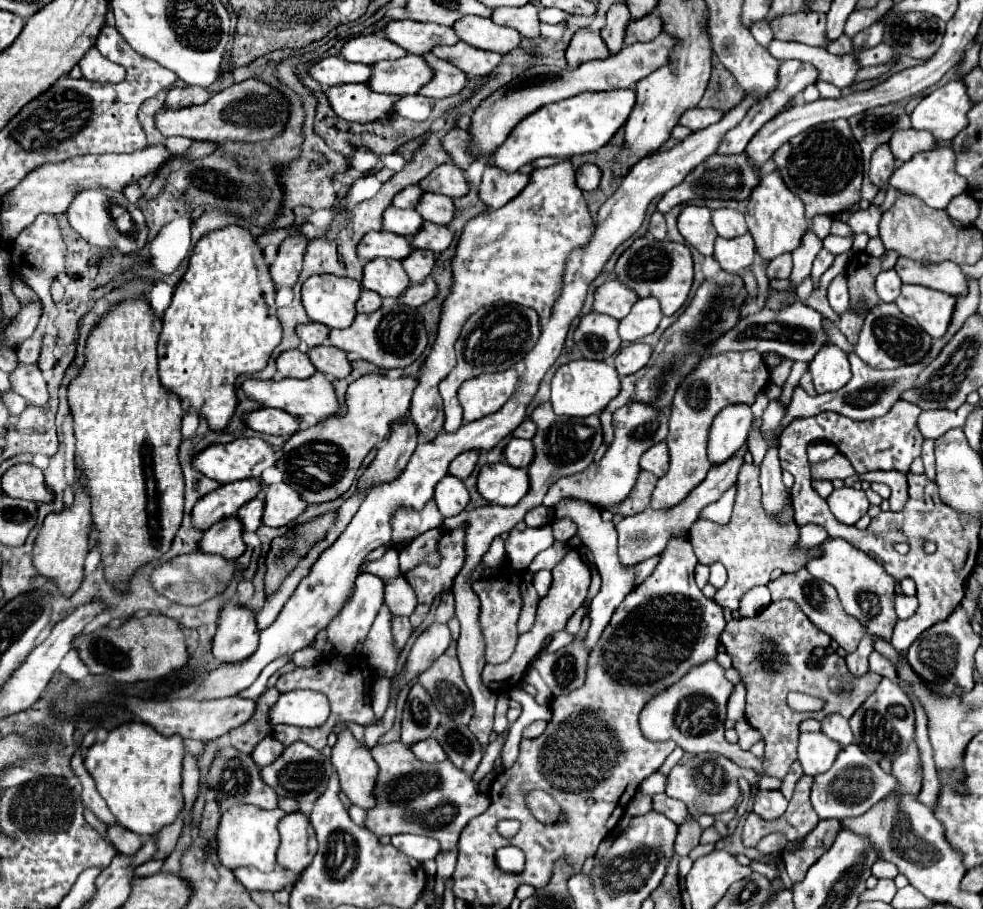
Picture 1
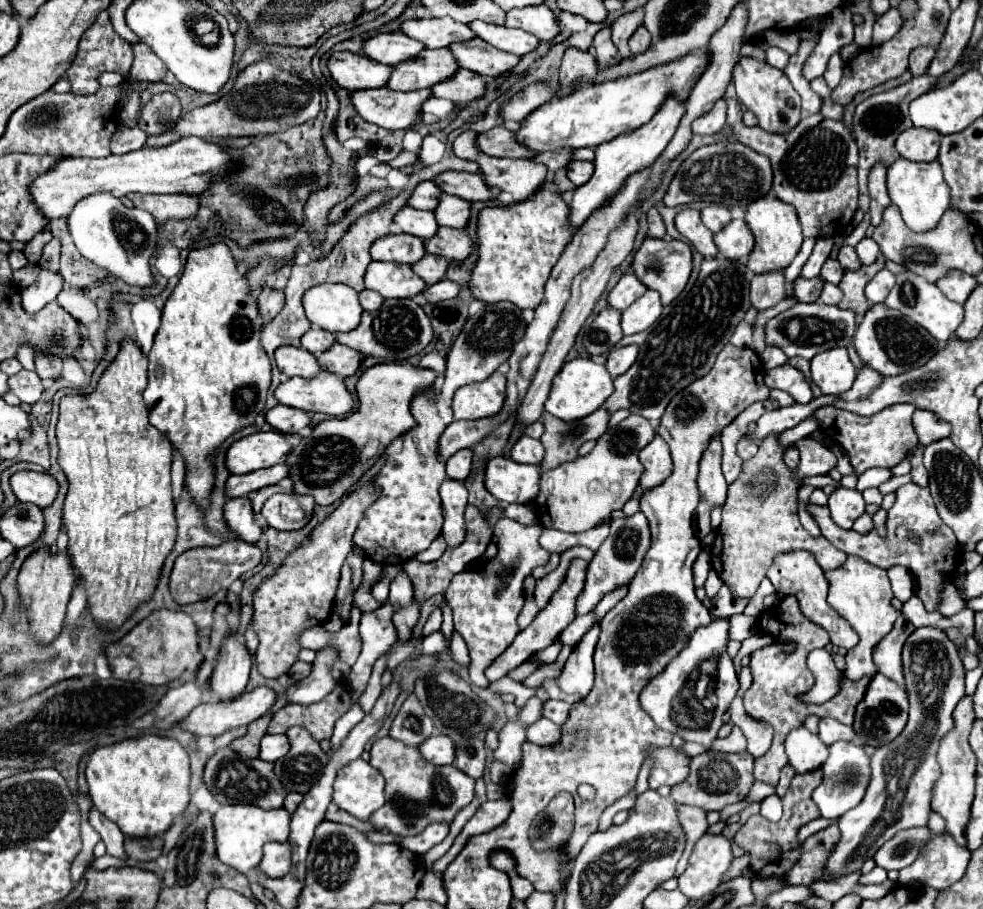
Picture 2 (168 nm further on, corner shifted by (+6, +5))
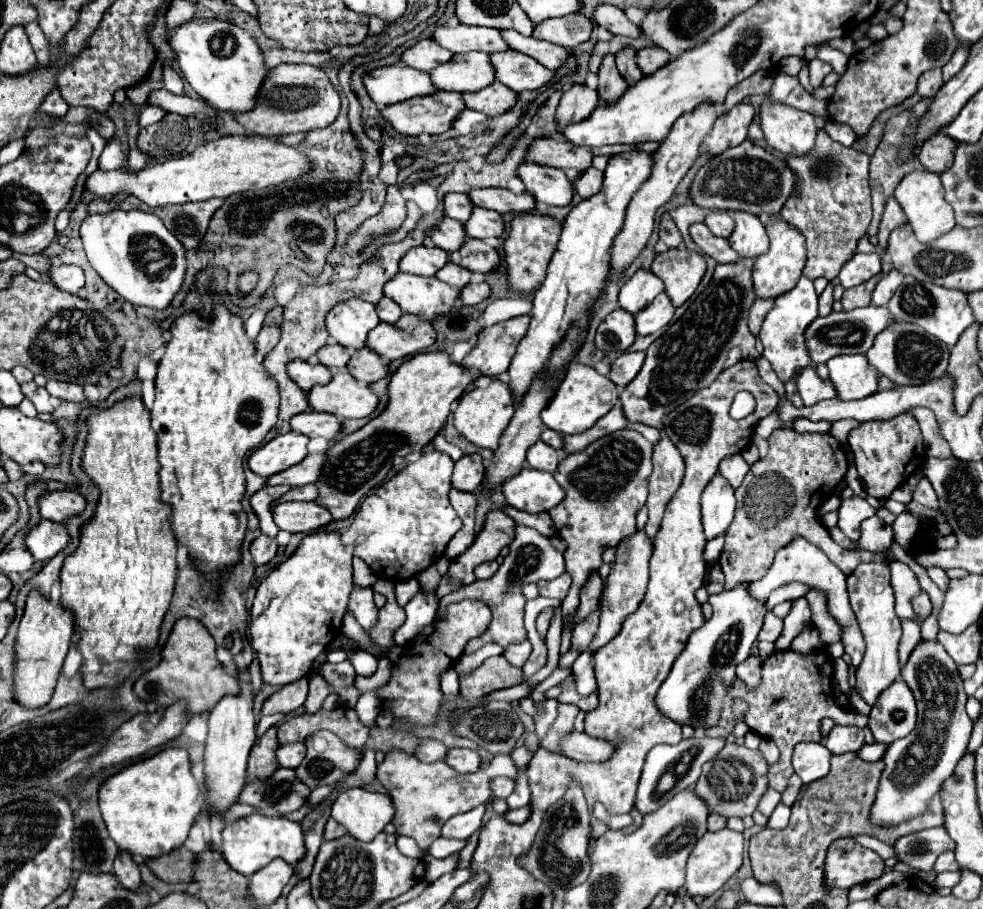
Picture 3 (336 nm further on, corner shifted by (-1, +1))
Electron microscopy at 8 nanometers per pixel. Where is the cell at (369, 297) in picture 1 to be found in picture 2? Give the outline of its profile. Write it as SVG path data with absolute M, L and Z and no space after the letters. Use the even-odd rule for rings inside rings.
M363 290L363 292L359 292L359 302L361 302L363 310L371 312L371 310L377 310L381 306L383 298L381 298L381 294L377 294L373 290Z

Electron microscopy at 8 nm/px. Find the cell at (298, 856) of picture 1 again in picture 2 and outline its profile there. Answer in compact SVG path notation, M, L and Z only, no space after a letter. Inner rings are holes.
M289 840L265 844L263 860L259 864L259 870L263 870L271 878L281 878L291 868L291 856L293 856L293 850L291 850Z

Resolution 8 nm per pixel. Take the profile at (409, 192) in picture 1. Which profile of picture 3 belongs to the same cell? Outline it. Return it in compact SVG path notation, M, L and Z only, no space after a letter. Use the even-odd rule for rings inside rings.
M452 192L450 196L444 198L444 210L446 210L446 214L450 218L460 220L460 222L466 222L470 218L472 208L474 208L474 204L472 204L472 200L470 200L468 194L454 194Z

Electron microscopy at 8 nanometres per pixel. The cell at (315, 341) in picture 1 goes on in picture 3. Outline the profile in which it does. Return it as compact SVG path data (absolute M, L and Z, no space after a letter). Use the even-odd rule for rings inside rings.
M328 344L328 346L322 348L322 352L316 354L318 362L328 366L328 368L344 368L350 362L352 356L354 356L354 350L352 348L344 348L340 344L332 344L332 346Z

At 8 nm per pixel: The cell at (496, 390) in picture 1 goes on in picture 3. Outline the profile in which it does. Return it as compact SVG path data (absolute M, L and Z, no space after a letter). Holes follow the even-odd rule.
M496 380L496 382L490 382L490 386L486 386L486 388L474 388L466 394L462 394L462 398L458 400L458 406L454 410L454 426L474 446L496 450L498 440L500 440L504 428L508 426L512 414L514 414L512 394L508 392L508 386L504 382Z

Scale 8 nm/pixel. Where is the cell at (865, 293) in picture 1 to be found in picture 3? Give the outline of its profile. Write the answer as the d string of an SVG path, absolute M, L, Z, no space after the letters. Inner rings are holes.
M874 276L868 282L864 282L864 284L856 286L856 288L844 290L844 294L842 294L842 306L844 306L844 310L852 310L852 308L858 308L858 306L868 306L872 290L878 284L878 280L880 280L880 276Z

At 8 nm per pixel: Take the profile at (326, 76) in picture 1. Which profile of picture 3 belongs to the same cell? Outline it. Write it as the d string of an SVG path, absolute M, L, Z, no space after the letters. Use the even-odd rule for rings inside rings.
M386 66L386 68L378 68L370 74L364 76L364 84L366 90L370 94L370 98L380 106L390 106L390 104L398 104L416 96L432 96L436 92L440 92L440 88L436 88L430 80L428 72L410 68L410 66Z

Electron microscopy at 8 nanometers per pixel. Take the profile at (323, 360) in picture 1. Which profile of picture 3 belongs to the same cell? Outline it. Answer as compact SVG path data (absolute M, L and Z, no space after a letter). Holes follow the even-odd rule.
M362 348L356 350L356 354L348 362L348 372L356 376L356 380L364 384L372 384L376 380L382 380L388 374L388 364L384 364L382 358L370 348Z

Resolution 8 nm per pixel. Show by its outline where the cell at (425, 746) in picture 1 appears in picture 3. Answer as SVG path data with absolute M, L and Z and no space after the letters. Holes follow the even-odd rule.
M452 748L448 750L446 756L446 764L452 766L456 772L460 774L474 774L480 770L482 766L482 758L476 750L468 750L468 748Z

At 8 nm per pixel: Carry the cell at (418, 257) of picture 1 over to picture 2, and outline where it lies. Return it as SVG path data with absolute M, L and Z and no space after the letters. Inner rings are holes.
M425 254L421 260L417 260L415 264L411 264L413 272L427 284L435 284L437 280L445 278L445 270L447 270L449 260L441 258L441 256L433 256L433 254Z

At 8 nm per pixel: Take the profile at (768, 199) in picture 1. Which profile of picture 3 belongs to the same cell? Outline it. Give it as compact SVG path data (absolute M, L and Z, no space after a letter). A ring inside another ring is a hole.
M776 220L766 226L768 236L770 236L770 248L766 254L756 258L754 272L752 272L752 282L754 282L754 294L756 298L778 298L786 292L790 292L798 278L802 276L804 268L804 236L796 232L794 228L788 228L784 220Z

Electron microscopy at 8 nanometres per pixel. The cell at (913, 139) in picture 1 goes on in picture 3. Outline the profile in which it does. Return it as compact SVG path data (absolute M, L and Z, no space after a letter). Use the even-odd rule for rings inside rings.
M936 134L932 140L926 140L918 152L918 160L930 170L930 172L946 172L954 164L954 150L956 150L956 140L952 140L946 134Z

